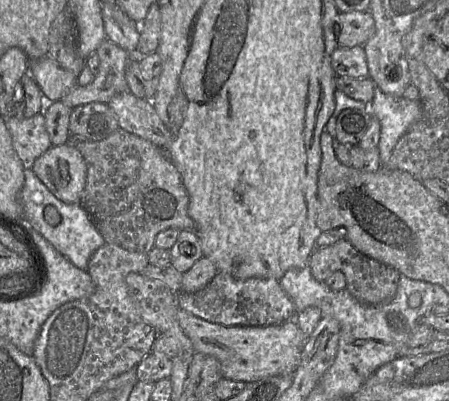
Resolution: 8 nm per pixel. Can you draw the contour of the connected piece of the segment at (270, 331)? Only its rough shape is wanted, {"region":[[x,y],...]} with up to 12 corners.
{"region":[[178,308],[194,352],[246,384],[294,373],[295,319],[224,326]]}

